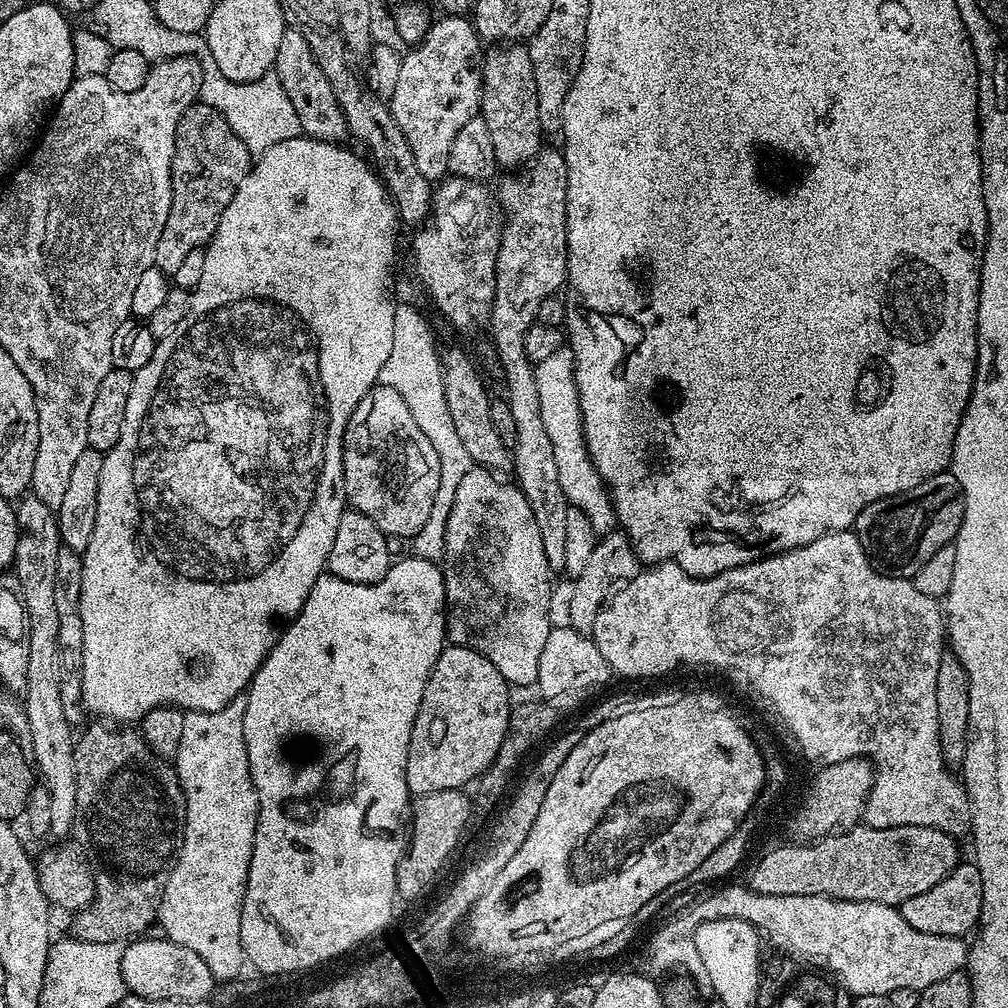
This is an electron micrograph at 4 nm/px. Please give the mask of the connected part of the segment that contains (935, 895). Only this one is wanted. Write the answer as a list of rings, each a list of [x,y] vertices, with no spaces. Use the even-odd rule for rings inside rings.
[[[961,862],[957,864],[938,886],[926,890],[926,894],[918,894],[918,898],[910,898],[899,905],[900,913],[914,926],[914,930],[922,930],[926,934],[942,934],[943,936],[968,935],[979,925],[980,911],[982,910],[982,874],[977,870],[975,863]]]

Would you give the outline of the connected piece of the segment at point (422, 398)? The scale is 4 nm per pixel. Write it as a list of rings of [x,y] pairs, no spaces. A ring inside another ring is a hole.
[[[403,302],[397,303],[394,310],[394,346],[390,349],[390,358],[386,358],[386,363],[382,366],[378,382],[402,394],[414,422],[418,422],[422,434],[426,434],[430,441],[430,446],[434,446],[434,454],[438,454],[438,494],[434,494],[434,506],[430,509],[430,518],[426,518],[426,526],[422,526],[418,534],[410,537],[410,552],[420,560],[443,561],[450,506],[454,506],[454,493],[473,463],[470,454],[466,454],[466,446],[462,446],[458,433],[454,430],[454,421],[450,419],[450,410],[446,406],[442,356],[441,353],[436,353],[436,336],[432,333],[431,326],[410,305]]]

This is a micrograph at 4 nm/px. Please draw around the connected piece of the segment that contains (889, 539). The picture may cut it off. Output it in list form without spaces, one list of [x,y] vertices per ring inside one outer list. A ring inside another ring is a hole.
[[[951,470],[939,472],[926,482],[896,496],[870,502],[856,516],[854,531],[869,560],[893,576],[915,576],[938,550],[955,541],[964,517],[964,493]]]

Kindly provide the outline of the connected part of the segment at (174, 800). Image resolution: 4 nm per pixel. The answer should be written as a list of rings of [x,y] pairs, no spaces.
[[[92,722],[96,724],[89,723],[87,727],[83,729],[85,730],[84,733],[79,733],[78,739],[75,741],[75,748],[73,750],[73,758],[74,758],[74,778],[77,782],[77,806],[76,806],[76,813],[73,815],[73,822],[72,822],[72,831],[70,833],[71,839],[76,839],[80,845],[78,845],[79,851],[83,853],[86,857],[89,864],[92,866],[92,873],[96,875],[96,893],[94,894],[94,898],[92,899],[92,904],[88,908],[82,909],[81,912],[75,913],[74,919],[76,920],[72,924],[72,930],[70,930],[71,935],[75,937],[77,940],[84,940],[87,943],[114,943],[120,944],[121,942],[128,942],[131,941],[133,938],[140,938],[145,935],[144,932],[147,930],[151,924],[155,925],[158,920],[158,913],[160,911],[160,900],[164,897],[164,887],[166,886],[166,882],[170,878],[170,874],[172,873],[172,868],[177,862],[177,859],[180,855],[180,847],[182,846],[182,842],[184,841],[184,791],[182,790],[182,786],[180,785],[180,779],[176,776],[176,769],[173,767],[171,763],[167,759],[158,757],[152,753],[152,748],[149,744],[144,741],[143,735],[139,731],[133,730],[131,732],[131,727],[128,726],[113,726],[111,723],[108,722]]]

